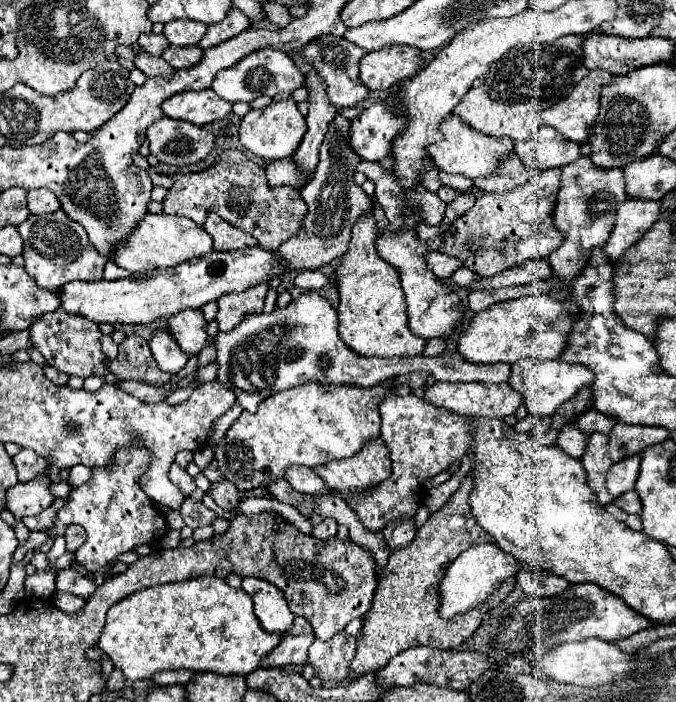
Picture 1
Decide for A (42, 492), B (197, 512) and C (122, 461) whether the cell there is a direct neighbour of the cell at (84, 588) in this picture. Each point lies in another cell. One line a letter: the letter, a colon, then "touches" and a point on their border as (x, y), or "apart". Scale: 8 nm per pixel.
A: apart
B: apart
C: touches (83, 570)

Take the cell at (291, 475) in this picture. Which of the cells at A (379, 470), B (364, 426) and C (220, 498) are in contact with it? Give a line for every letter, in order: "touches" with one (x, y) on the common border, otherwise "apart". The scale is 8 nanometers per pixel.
A: touches (318, 476)
B: touches (297, 465)
C: apart

